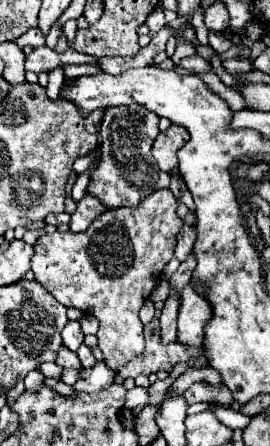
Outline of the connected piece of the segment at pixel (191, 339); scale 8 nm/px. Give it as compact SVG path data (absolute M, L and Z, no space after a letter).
M189 284L181 292L181 308L177 318L177 340L189 346L189 358L203 346L203 328L211 318L211 306L203 294Z

